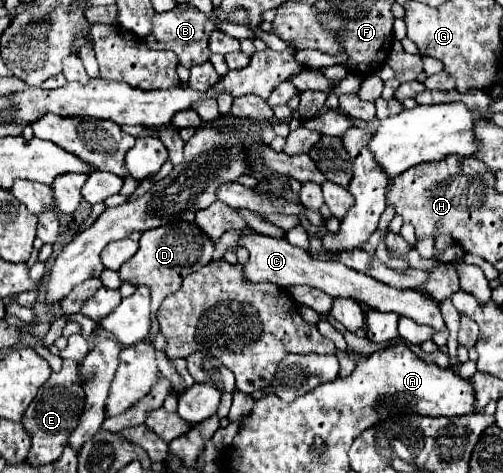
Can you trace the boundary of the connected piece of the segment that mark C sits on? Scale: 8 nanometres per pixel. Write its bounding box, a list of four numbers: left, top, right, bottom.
[242,236,446,330]

